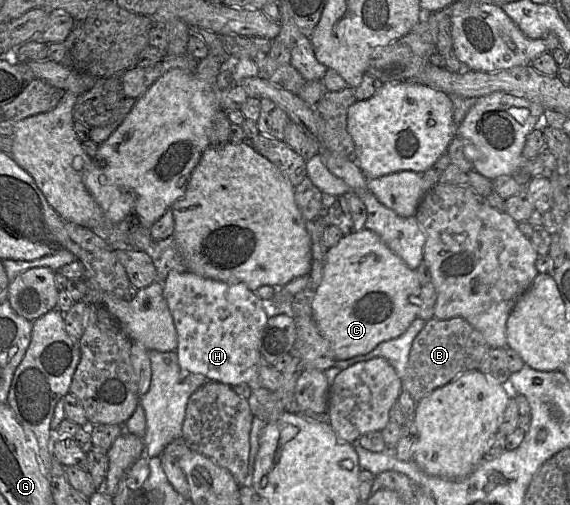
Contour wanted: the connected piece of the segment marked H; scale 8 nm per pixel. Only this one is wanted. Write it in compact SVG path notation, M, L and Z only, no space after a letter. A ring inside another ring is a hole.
M188 270L170 271L163 284L163 294L177 333L178 345L175 351L179 367L229 386L246 383L251 389L248 404L252 414L256 416L257 410L267 402L271 392L260 385L258 376L260 335L268 320L264 302L245 284L227 284L200 277Z

